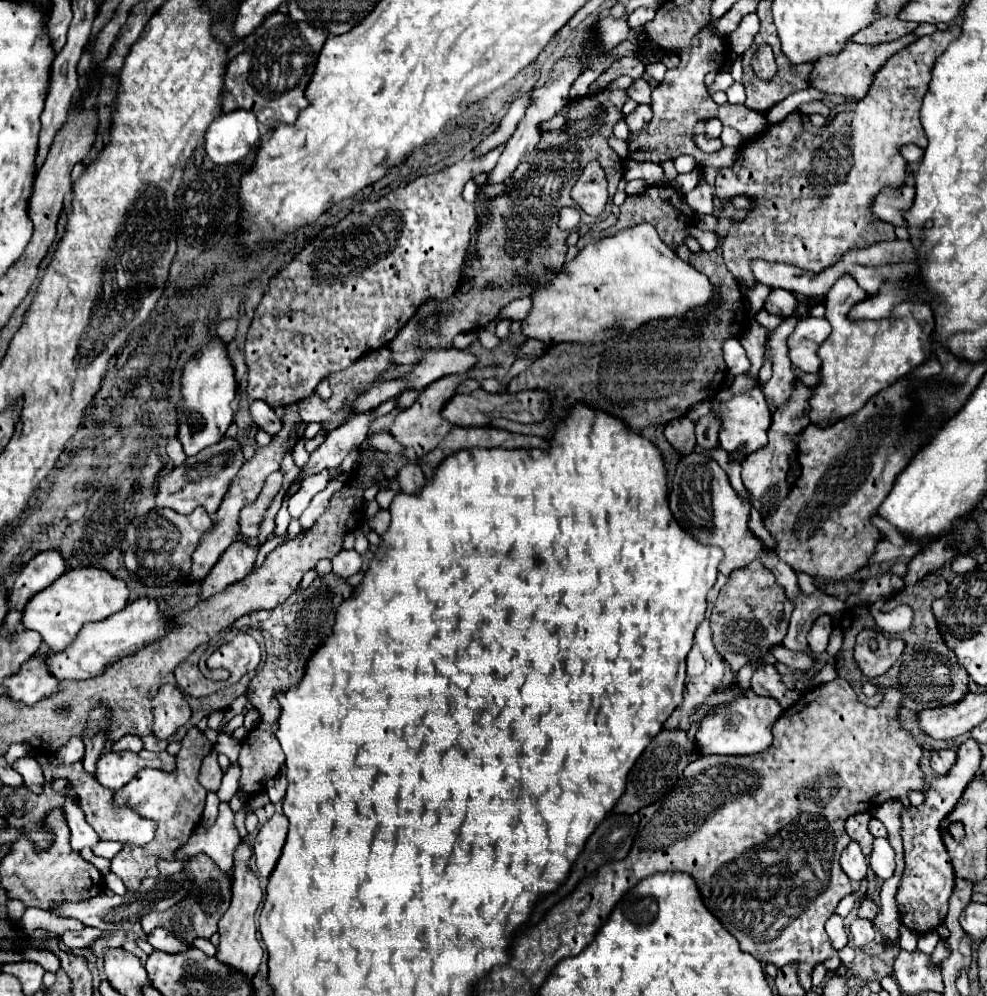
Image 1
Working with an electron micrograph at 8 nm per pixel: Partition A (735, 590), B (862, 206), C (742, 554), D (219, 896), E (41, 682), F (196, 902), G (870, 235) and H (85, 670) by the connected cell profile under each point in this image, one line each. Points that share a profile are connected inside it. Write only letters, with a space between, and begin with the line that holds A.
A
B G
C
D F
E
H

